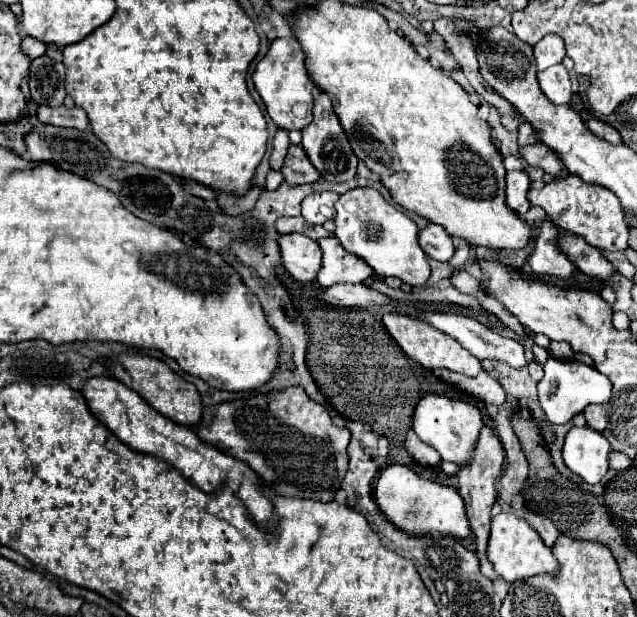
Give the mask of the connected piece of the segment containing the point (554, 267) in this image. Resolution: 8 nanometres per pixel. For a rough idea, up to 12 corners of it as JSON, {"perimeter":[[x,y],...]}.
{"perimeter":[[543,222],[529,268],[535,276],[573,278],[555,246],[559,228]]}

